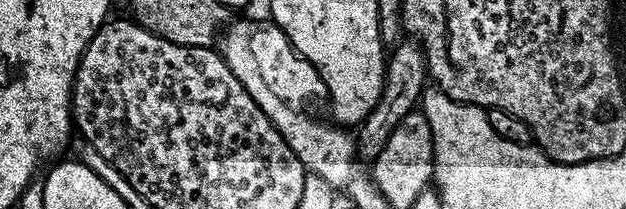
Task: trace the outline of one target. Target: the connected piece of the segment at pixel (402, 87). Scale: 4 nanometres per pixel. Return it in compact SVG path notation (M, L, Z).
M412 37L402 38L401 42L388 52L385 65L385 88L381 90L375 109L371 109L371 113L356 128L358 160L372 161L379 157L379 153L383 153L383 145L391 141L391 133L399 129L403 117L407 117L420 104L428 79L429 67L425 63L425 51L421 48L421 44Z

